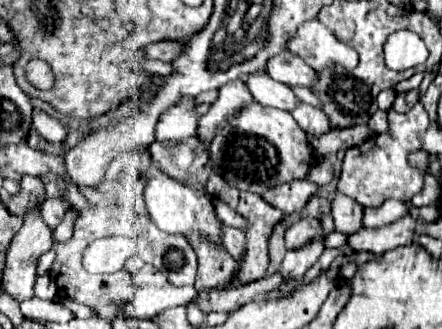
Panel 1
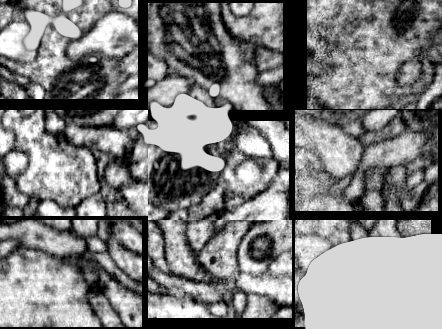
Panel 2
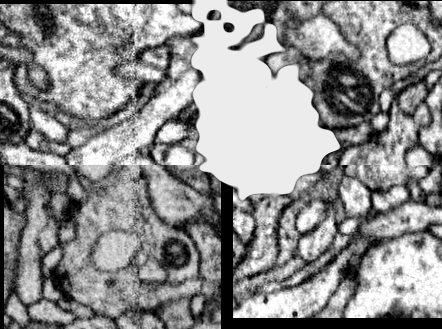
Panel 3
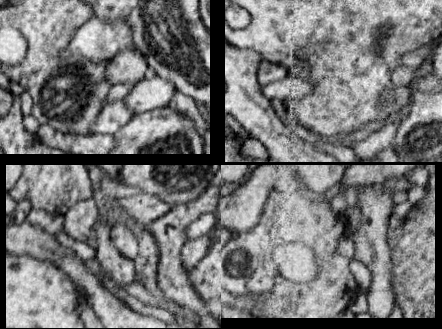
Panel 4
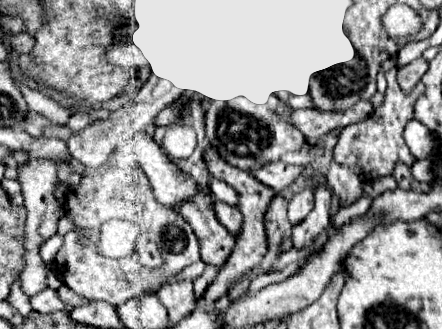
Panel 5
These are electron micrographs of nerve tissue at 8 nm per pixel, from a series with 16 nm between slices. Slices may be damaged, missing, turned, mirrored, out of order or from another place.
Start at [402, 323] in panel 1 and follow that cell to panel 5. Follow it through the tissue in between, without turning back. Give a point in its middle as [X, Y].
[435, 304]

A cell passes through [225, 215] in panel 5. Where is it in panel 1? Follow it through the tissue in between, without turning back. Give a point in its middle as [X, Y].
[233, 241]

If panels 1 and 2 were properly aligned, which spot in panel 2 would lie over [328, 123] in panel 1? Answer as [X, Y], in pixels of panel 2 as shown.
[113, 120]

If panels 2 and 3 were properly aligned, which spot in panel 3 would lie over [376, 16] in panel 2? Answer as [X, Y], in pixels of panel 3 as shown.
[73, 19]

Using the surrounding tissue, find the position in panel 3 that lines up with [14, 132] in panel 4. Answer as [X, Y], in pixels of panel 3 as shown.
[397, 129]

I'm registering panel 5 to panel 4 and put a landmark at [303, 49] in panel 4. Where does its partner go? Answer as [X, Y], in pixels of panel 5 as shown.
[119, 17]

